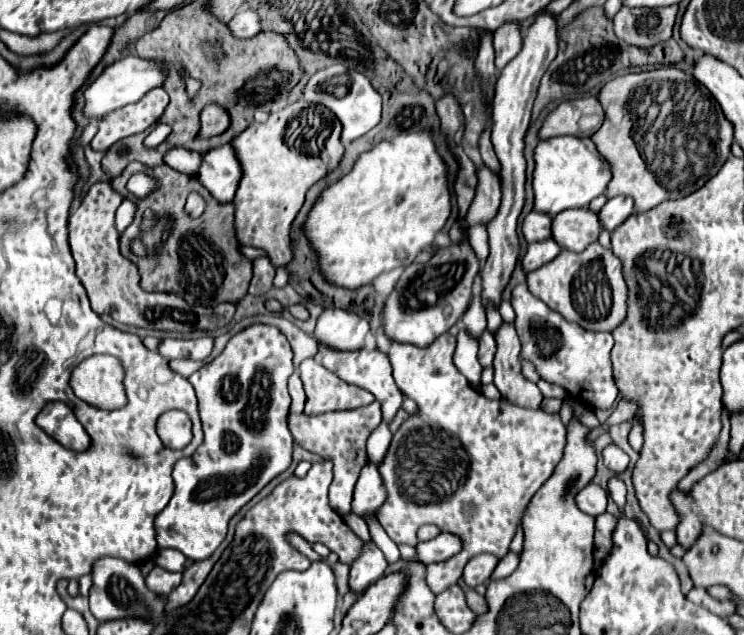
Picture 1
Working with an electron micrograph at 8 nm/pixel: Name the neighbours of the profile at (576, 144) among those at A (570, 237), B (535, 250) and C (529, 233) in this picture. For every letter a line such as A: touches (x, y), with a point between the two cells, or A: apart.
A: touches (569, 209)
B: apart
C: touches (543, 213)

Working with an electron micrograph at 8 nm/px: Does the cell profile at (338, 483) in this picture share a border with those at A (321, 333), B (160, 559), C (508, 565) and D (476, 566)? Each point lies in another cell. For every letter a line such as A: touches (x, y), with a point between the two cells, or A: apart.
A: apart
B: apart
C: apart
D: apart

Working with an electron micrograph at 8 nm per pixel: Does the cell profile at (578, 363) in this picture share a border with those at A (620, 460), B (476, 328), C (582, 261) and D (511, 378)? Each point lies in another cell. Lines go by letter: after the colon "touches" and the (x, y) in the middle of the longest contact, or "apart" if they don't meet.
A: apart
B: apart
C: touches (562, 314)
D: touches (519, 340)

